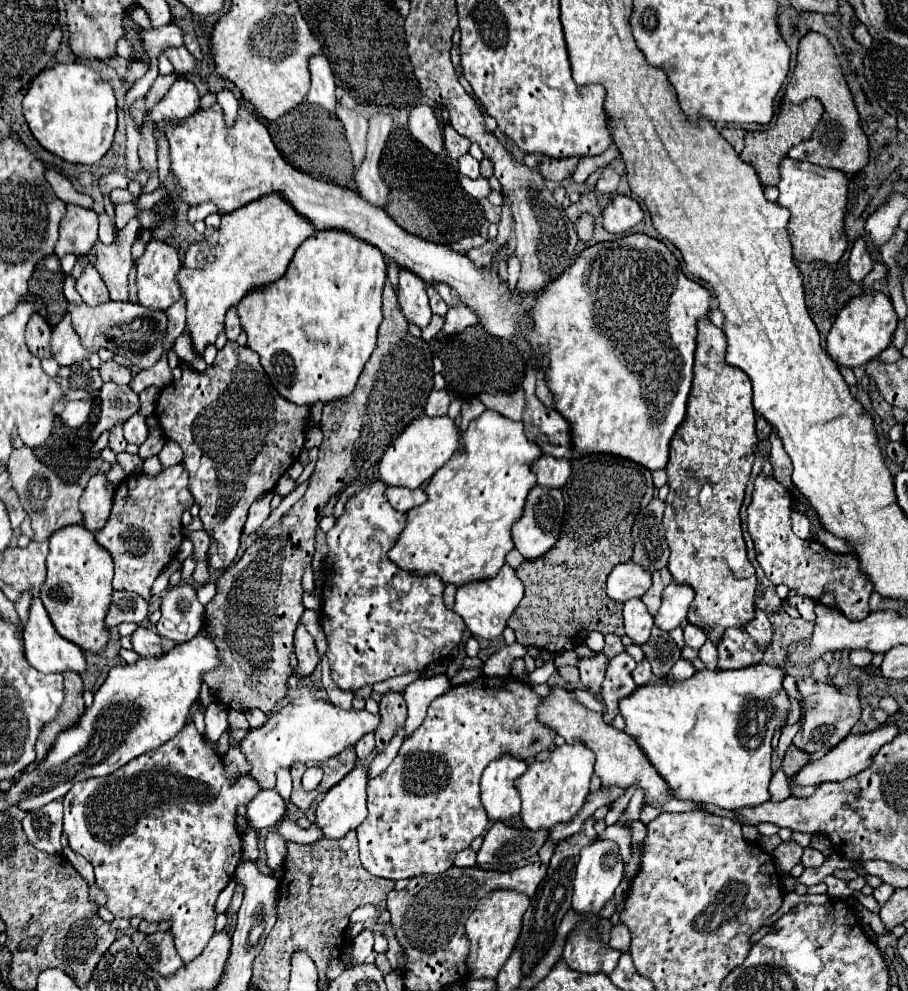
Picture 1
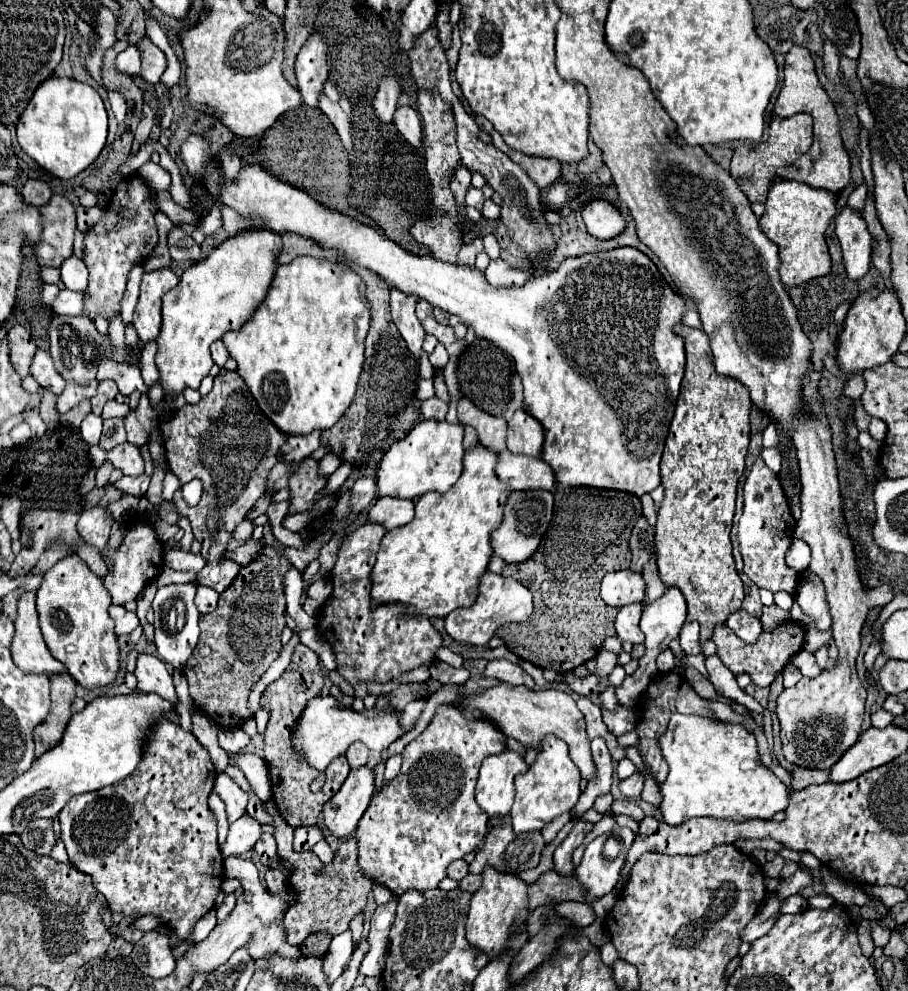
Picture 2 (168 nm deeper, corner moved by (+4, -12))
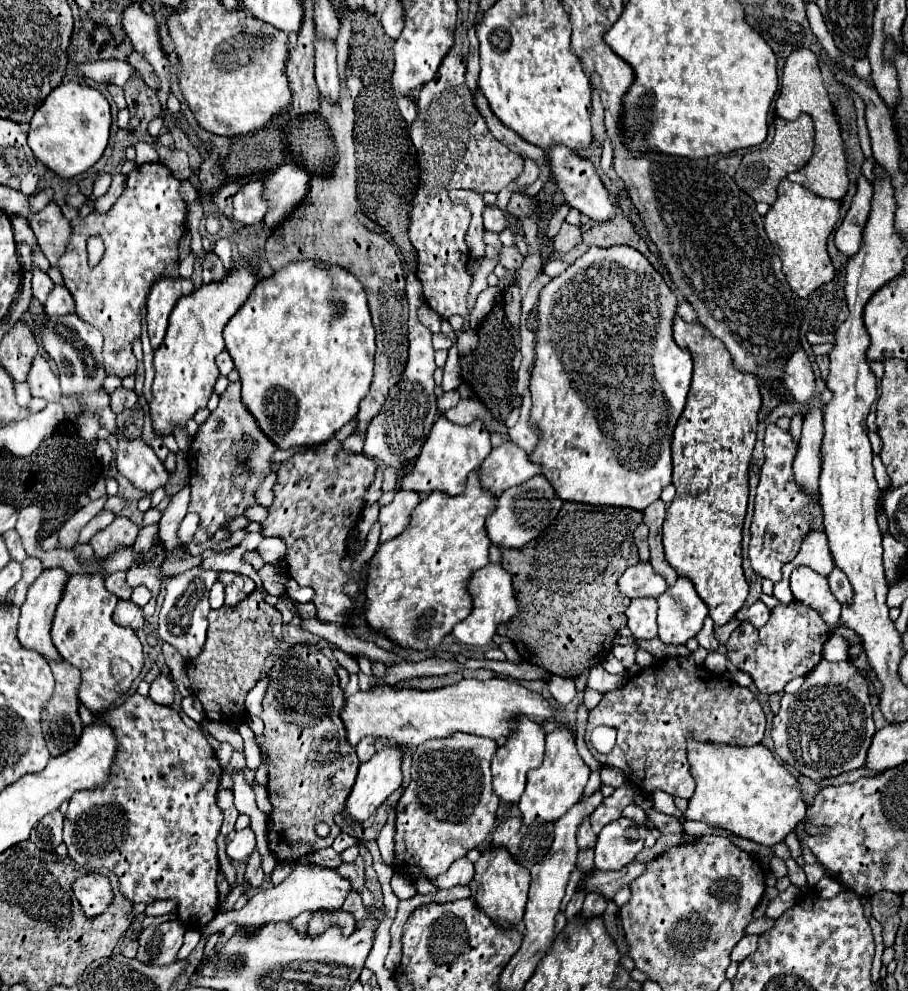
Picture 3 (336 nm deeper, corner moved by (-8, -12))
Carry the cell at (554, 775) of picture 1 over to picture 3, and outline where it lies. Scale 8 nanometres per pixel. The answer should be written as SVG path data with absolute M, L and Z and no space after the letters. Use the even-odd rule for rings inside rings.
M557 727L545 737L545 757L537 769L527 773L527 787L521 795L519 809L523 823L533 821L557 821L567 809L571 809L583 795L583 789L589 779L589 767L577 753L575 735L567 727Z

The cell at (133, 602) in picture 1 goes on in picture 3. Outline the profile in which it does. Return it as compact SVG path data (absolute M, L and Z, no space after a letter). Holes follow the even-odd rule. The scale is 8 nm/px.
M119 601L113 613L113 621L121 627L131 627L131 629L141 629L143 627L143 611L133 603L133 601Z

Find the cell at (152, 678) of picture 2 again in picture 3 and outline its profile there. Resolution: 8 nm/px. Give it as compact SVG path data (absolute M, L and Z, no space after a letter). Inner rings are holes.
M159 675L153 683L151 683L151 693L149 697L159 703L159 705L171 705L175 699L175 687L173 681L167 675Z

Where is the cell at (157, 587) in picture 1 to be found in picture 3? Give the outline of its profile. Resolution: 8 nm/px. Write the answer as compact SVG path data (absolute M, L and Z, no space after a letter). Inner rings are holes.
M115 519L109 527L99 531L91 539L91 547L99 559L111 557L115 551L123 547L131 547L135 543L135 537L139 533L139 527L131 523L129 519Z

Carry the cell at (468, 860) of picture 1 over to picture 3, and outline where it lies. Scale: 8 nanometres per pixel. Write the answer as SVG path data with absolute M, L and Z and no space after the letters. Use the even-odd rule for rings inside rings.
M463 857L463 859L457 859L447 873L439 875L437 879L431 879L431 883L439 889L451 889L451 887L457 887L457 885L469 885L473 881L473 863Z

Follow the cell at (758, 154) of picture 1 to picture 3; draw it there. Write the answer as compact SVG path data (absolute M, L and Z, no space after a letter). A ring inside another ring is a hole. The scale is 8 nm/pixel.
M799 115L795 121L787 119L775 119L775 137L773 143L763 147L763 149L753 149L741 159L741 165L735 173L735 183L753 199L753 201L765 201L769 205L775 203L777 199L777 185L783 177L787 177L791 171L799 171L813 153L813 141L815 131L813 131L813 121L809 115Z

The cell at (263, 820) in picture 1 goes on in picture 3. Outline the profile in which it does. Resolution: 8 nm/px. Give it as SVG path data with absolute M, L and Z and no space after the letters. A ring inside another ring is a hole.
M249 827L237 831L235 837L227 843L227 855L237 861L247 861L253 849L255 849L255 833Z

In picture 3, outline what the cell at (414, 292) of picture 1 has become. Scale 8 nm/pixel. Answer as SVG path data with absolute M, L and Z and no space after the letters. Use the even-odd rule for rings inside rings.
M417 275L407 277L407 289L405 289L407 301L409 301L409 351L407 351L407 363L401 381L391 387L389 397L379 411L379 415L373 417L373 421L367 427L367 441L363 453L389 465L399 471L405 471L407 467L413 465L417 459L433 423L441 417L441 411L437 409L435 403L435 381L433 381L433 371L437 369L435 359L433 359L433 345L431 345L431 333L427 327L423 327L417 319L417 309L423 305L423 291Z

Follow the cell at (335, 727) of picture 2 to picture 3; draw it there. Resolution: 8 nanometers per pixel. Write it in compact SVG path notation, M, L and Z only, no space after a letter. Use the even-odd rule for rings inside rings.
M495 677L491 681L463 679L457 685L433 689L433 691L415 691L415 689L397 689L397 687L373 687L369 691L359 691L351 699L347 699L341 719L347 729L347 739L355 747L363 737L387 737L397 745L407 749L415 749L427 739L445 739L453 733L471 733L479 737L499 739L509 735L509 725L515 715L525 713L535 723L543 723L549 717L561 715L551 709L551 705L539 695L513 679Z

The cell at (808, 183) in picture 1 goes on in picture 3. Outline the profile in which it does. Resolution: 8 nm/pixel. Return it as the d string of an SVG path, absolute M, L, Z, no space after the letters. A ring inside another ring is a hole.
M783 179L777 187L777 201L771 205L763 217L765 233L773 245L775 255L783 263L783 273L793 293L807 297L817 287L829 283L835 277L835 269L827 255L827 237L831 235L835 223L839 221L839 203L833 199L823 199L811 195L799 183Z

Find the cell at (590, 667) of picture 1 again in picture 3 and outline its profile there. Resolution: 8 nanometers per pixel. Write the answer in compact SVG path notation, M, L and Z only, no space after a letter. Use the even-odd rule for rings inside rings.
M637 643L631 645L615 645L613 647L613 655L621 661L621 663L635 663L635 651L637 651Z

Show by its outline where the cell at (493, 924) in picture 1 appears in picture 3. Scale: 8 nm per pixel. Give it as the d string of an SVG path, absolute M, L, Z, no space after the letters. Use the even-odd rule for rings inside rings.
M495 847L481 851L479 861L475 861L475 881L477 881L477 903L481 905L485 915L489 915L491 919L503 919L507 923L519 923L523 919L531 879L529 871L515 863L507 849Z

